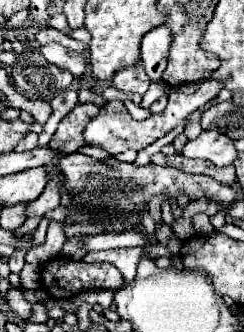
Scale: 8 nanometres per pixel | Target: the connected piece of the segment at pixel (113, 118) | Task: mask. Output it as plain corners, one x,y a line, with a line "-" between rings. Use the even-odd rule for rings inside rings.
208,80
208,82
196,84
194,94
184,94
184,92
172,90
166,110
164,110
162,114
152,114
148,120
142,120
142,122
134,120
134,118
128,114
128,110
124,108
124,104
122,104
120,100
112,100
112,102
110,102
108,106
104,106
104,108
100,110
100,114
98,114
94,120
90,120
90,124
86,126
86,130
84,130
86,142
88,142
90,146
100,146
100,148
108,150
112,156
116,156
116,154
120,154
120,152
126,152
128,148
132,148
132,150
142,150
142,148
150,146
152,142
156,142
158,138
162,138
166,132
170,132
170,130
172,130
180,120
184,120
190,112
198,110
200,106
204,106
204,104
210,102
210,100
214,100
214,98
220,94
222,88
224,88
222,82
218,82
218,80

